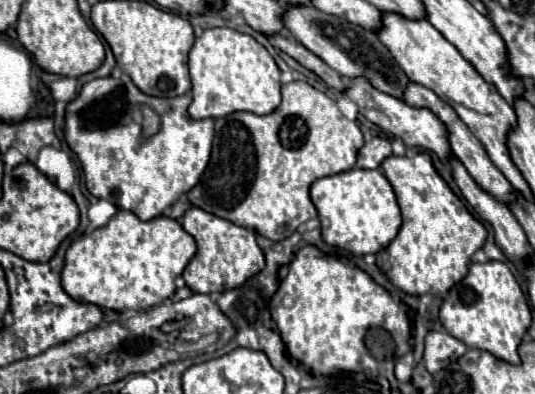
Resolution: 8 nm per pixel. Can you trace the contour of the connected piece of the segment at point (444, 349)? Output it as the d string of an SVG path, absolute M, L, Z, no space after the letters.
M430 331L426 335L422 363L430 373L436 373L436 371L448 367L448 363L462 357L464 353L466 353L466 345L460 339L452 337L446 331Z

